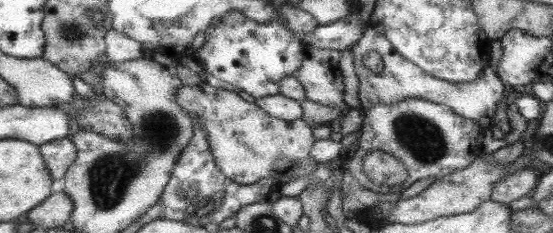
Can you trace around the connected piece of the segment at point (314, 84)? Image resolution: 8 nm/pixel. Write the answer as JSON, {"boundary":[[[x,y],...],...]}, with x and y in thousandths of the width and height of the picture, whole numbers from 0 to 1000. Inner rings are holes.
{"boundary":[[[553,197],[553,253],[532,309],[552,386],[552,429],[617,472],[626,451],[620,433],[622,335],[611,279],[615,240],[617,223],[606,210]]]}

